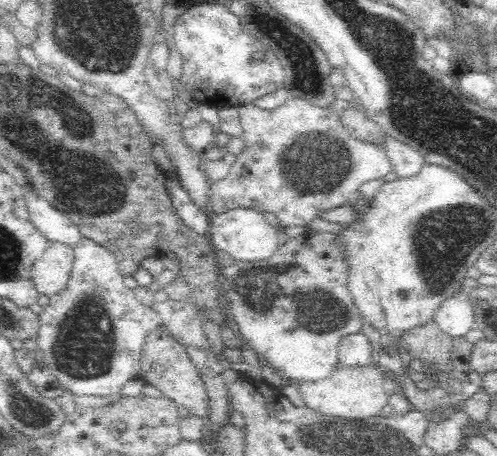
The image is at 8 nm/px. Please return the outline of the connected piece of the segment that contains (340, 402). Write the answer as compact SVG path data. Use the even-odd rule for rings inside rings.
M336 366L326 380L300 380L295 382L298 392L304 402L304 406L308 407L315 413L321 415L351 420L368 420L369 417L376 417L378 412L382 410L382 406L386 406L388 395L384 391L383 379L380 370L376 370L374 366Z

